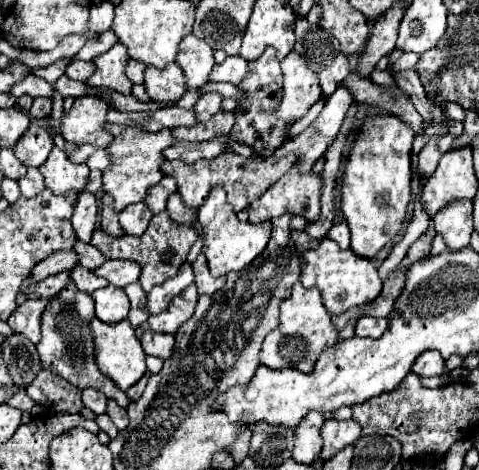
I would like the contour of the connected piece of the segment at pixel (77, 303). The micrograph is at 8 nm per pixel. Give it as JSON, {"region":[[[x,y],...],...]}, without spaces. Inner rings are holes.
{"region":[[[70,281],[62,293],[58,293],[44,309],[42,313],[42,339],[36,345],[40,353],[42,367],[52,371],[54,375],[60,375],[62,379],[70,381],[78,389],[98,389],[102,391],[108,399],[114,399],[120,407],[128,409],[128,395],[112,383],[106,375],[102,375],[96,367],[94,361],[94,341],[90,335],[90,323],[94,319],[94,301],[88,293],[82,293],[76,289],[76,285]]]}

